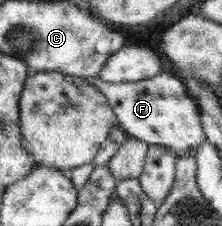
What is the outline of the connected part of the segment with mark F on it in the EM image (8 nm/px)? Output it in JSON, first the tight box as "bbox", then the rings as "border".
{"bbox":[86,72,206,157],"border":[[[162,72],[138,82],[105,82],[90,74],[86,80],[106,95],[108,104],[117,118],[117,125],[132,138],[149,145],[166,147],[170,153],[181,157],[194,152],[206,141],[200,122],[200,110],[196,99],[187,90],[187,83],[179,76]]]}

